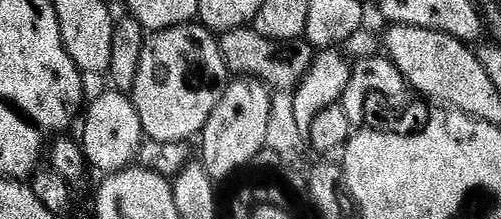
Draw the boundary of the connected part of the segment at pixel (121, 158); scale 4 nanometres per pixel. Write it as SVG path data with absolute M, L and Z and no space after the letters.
M116 91L108 92L101 93L94 101L92 98L88 102L83 113L85 126L79 134L81 149L85 153L86 161L96 172L98 169L101 175L118 173L121 169L130 168L137 158L137 151L143 140L139 111L135 111L132 96Z

